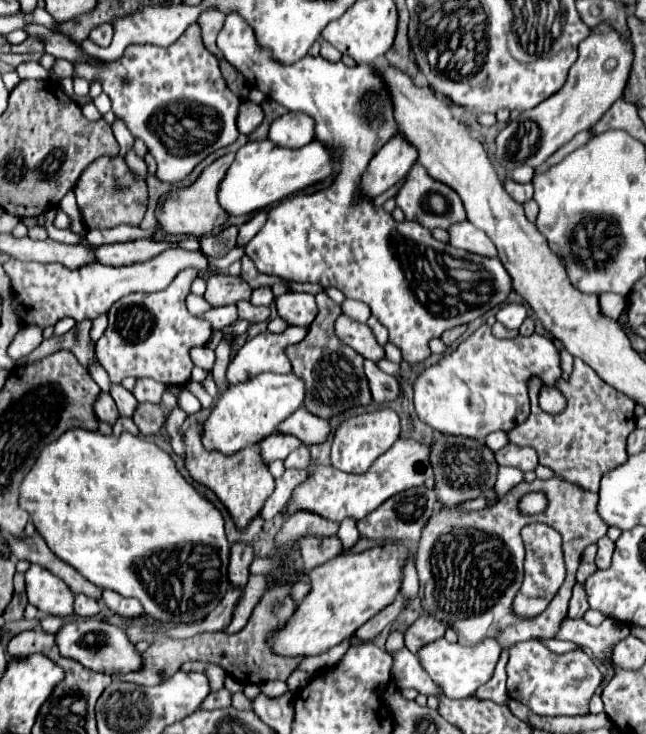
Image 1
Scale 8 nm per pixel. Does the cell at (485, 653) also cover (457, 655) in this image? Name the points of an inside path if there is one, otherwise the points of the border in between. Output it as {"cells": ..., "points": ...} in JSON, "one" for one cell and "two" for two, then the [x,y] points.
{"cells":"one","points":[[471,659]]}

